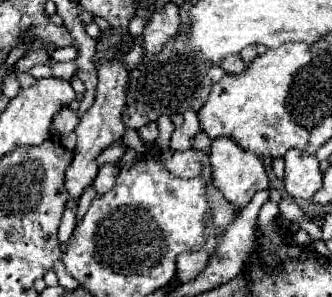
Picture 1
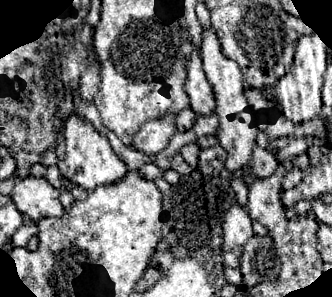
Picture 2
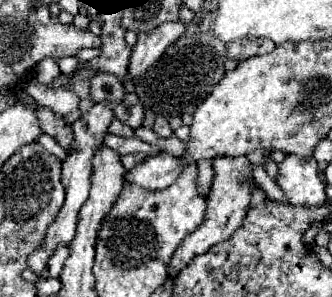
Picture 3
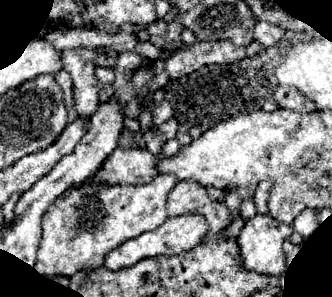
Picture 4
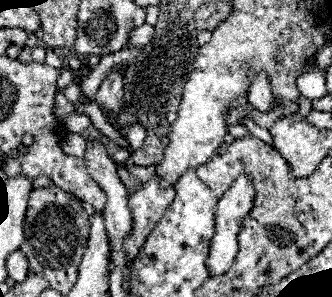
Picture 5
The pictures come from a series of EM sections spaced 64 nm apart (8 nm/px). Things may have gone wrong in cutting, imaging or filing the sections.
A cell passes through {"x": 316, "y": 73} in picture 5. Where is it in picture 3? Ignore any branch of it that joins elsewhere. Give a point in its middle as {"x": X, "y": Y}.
{"x": 327, "y": 151}

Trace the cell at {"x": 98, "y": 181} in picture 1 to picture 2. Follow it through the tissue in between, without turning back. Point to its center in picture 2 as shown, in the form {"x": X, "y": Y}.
{"x": 201, "y": 100}

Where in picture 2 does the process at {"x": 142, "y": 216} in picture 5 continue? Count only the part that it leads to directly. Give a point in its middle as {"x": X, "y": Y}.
{"x": 152, "y": 137}

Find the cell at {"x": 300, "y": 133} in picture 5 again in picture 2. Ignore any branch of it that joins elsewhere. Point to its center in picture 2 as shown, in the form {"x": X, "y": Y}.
{"x": 31, "y": 195}

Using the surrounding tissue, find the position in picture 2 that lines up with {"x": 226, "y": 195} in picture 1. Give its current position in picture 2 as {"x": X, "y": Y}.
{"x": 90, "y": 143}

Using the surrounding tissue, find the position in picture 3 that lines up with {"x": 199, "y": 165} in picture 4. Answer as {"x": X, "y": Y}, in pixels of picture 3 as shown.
{"x": 203, "y": 147}

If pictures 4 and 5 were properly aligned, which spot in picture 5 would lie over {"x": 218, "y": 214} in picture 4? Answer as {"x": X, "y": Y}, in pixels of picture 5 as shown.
{"x": 250, "y": 151}

